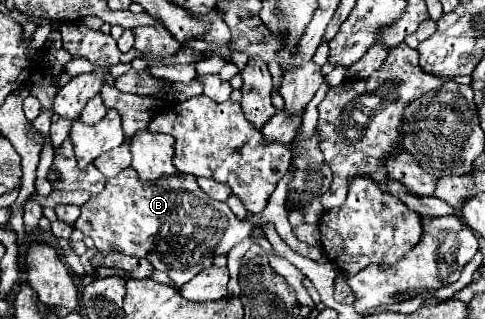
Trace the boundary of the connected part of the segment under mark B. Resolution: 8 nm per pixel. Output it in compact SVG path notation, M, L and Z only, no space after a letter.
M292 162L290 171L278 181L268 205L260 213L252 213L244 221L240 221L226 203L210 199L196 183L194 175L170 175L162 179L154 179L154 183L146 183L138 177L132 167L120 171L118 175L110 177L106 189L88 199L82 205L82 215L74 223L84 235L94 239L94 245L106 253L122 253L146 259L152 263L154 269L166 271L176 287L188 283L194 275L204 271L212 265L214 257L228 253L236 243L242 243L250 237L252 229L262 223L274 223L278 235L304 257L314 261L326 261L324 251L320 247L310 247L296 239L292 227L288 223L286 211L286 195L288 183L292 181L296 167Z

